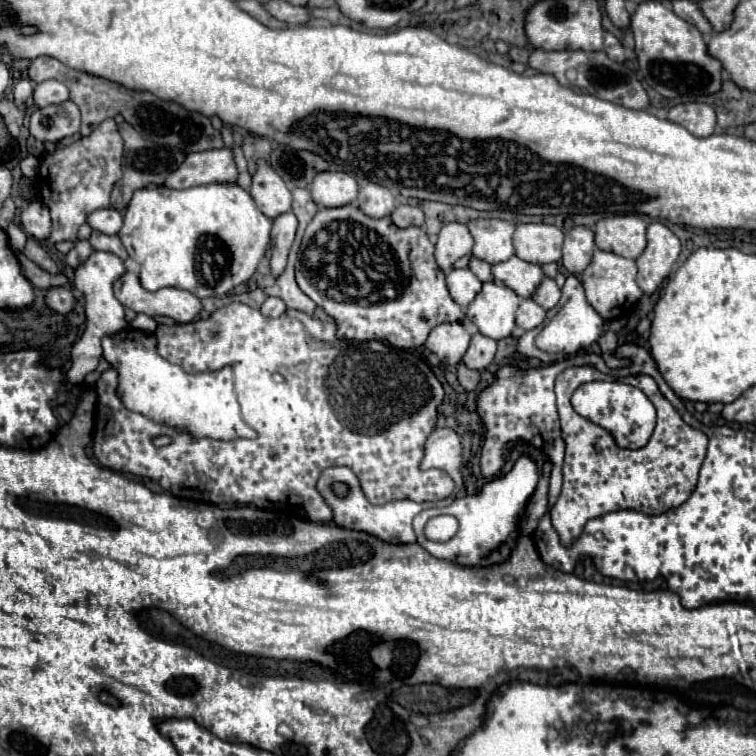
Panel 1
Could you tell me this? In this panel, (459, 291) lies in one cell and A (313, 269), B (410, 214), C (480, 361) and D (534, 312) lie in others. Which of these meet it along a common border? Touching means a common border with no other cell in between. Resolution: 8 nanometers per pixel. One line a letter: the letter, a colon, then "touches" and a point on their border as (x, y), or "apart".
A: touches (450, 295)
B: apart
C: apart
D: apart

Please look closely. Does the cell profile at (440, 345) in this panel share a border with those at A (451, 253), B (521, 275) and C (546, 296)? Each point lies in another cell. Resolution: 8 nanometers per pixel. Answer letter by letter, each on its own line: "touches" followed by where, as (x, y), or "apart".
A: apart
B: apart
C: apart

